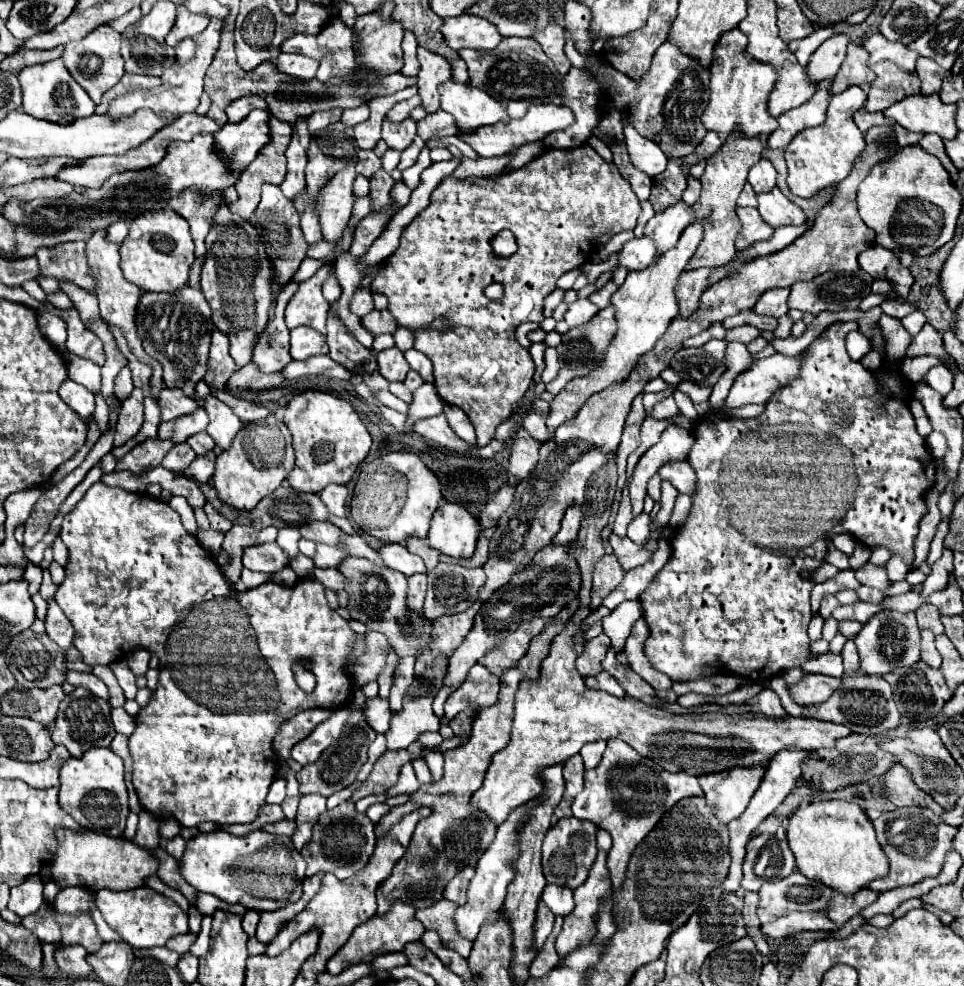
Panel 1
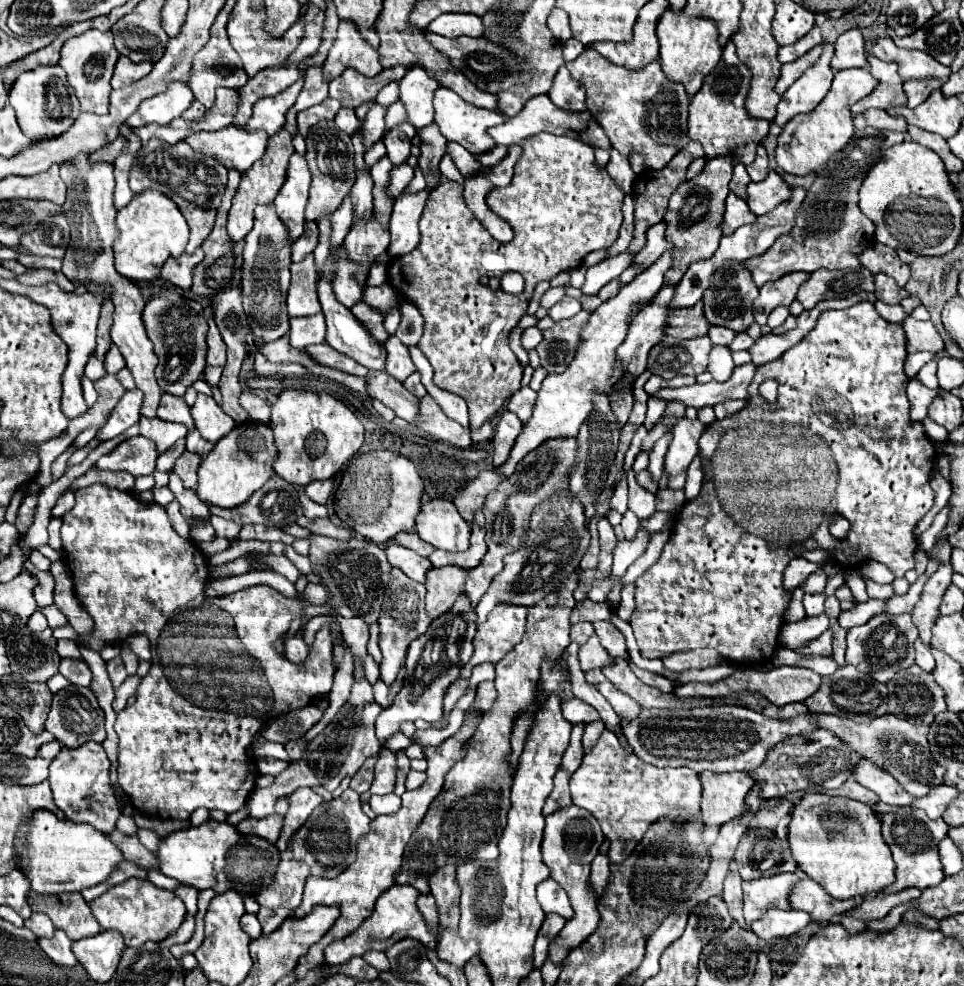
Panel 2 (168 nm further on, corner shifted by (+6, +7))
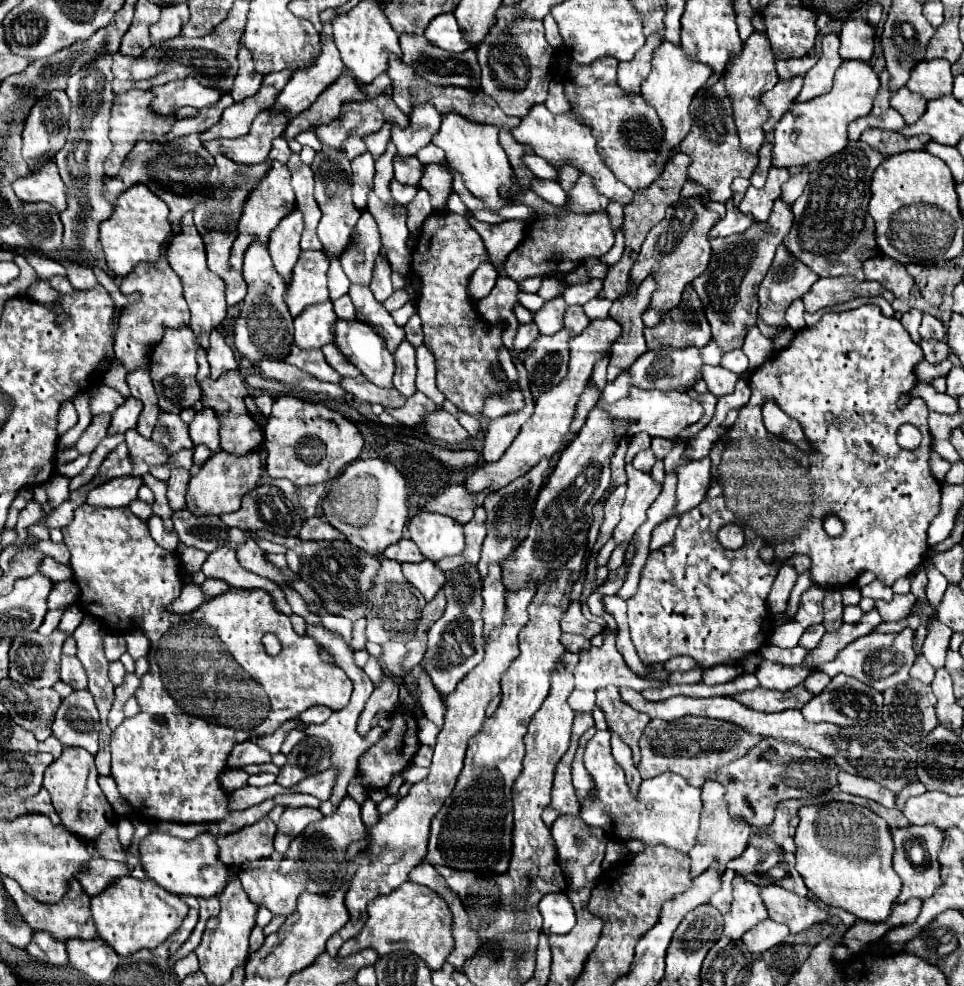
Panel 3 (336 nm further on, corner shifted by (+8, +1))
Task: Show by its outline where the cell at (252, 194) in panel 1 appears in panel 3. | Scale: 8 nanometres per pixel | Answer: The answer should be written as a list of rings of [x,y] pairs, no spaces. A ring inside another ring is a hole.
[[[274,162],[270,172],[262,178],[260,186],[248,196],[248,200],[244,202],[244,214],[240,218],[240,224],[238,224],[238,238],[232,246],[232,254],[230,254],[230,266],[236,270],[236,272],[242,272],[242,258],[248,250],[248,246],[252,242],[262,242],[262,244],[268,244],[270,240],[270,234],[272,230],[280,224],[280,220],[284,216],[288,216],[292,210],[296,208],[296,196],[294,196],[294,190],[292,190],[292,184],[290,184],[290,170],[280,164],[280,162]]]

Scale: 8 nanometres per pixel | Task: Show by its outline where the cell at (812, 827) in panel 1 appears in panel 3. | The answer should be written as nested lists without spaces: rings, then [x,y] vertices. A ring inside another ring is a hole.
[[[822,804],[822,826],[818,824],[820,806],[800,808],[800,824],[794,834],[796,870],[804,878],[808,890],[824,904],[838,906],[866,922],[886,922],[900,894],[900,876],[892,870],[894,842],[884,818],[872,810],[856,810],[856,818],[844,818],[844,806]],[[864,846],[872,846],[872,854],[860,854]]]

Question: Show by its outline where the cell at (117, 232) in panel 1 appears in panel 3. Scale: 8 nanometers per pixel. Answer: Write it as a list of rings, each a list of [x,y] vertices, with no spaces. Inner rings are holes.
[[[126,90],[122,94],[114,94],[114,104],[112,104],[112,116],[110,116],[110,140],[112,140],[112,154],[106,158],[104,162],[104,172],[108,176],[116,176],[126,154],[132,150],[132,146],[138,140],[154,140],[154,136],[166,134],[172,124],[176,122],[176,118],[170,120],[162,120],[160,116],[156,116],[156,112],[152,110],[152,100],[154,100],[154,92],[152,90]]]

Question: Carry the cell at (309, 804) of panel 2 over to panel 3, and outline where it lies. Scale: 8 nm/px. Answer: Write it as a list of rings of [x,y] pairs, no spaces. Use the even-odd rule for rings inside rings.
[[[286,808],[282,818],[278,820],[278,832],[274,838],[274,848],[284,854],[290,846],[290,842],[300,836],[308,824],[318,822],[322,818],[322,812],[318,808]]]

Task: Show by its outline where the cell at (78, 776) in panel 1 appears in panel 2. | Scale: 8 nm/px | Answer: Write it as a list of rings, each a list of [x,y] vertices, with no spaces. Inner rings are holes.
[[[86,742],[74,750],[62,748],[60,754],[50,764],[48,782],[52,786],[56,806],[72,822],[92,824],[96,830],[110,834],[116,828],[120,816],[120,806],[110,782],[110,760],[98,742]]]

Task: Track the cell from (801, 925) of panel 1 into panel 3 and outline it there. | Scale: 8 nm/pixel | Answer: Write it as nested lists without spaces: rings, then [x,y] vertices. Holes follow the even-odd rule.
[[[764,920],[746,932],[742,936],[742,942],[748,946],[752,954],[762,954],[764,950],[780,944],[788,934],[790,934],[788,926]]]

